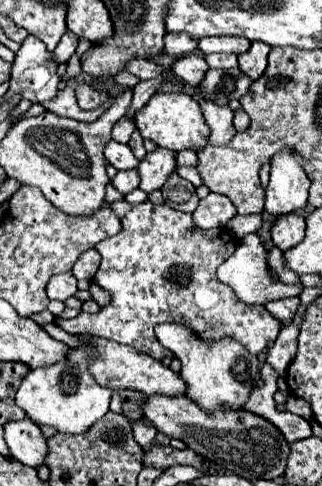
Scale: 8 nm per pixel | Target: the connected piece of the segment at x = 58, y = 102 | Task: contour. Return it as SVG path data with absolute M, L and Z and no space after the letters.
M67 86L63 88L63 90L59 90L57 96L55 96L53 100L49 100L45 106L47 106L49 112L53 112L53 114L57 114L57 116L67 116L67 118L75 118L77 121L91 123L109 109L114 99L114 96L110 96L107 102L101 107L96 108L94 113L91 113L90 111L79 108L75 90L73 90L73 87Z

